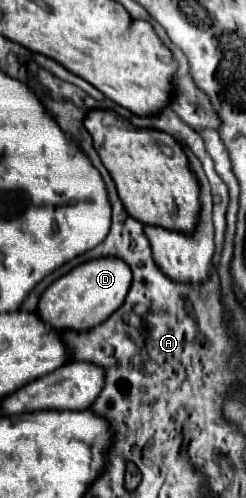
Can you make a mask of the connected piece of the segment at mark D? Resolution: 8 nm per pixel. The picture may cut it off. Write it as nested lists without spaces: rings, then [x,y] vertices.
[[[98,257],[74,267],[70,273],[54,281],[38,303],[38,315],[54,329],[88,329],[114,313],[126,299],[132,283],[132,271],[120,257]]]

